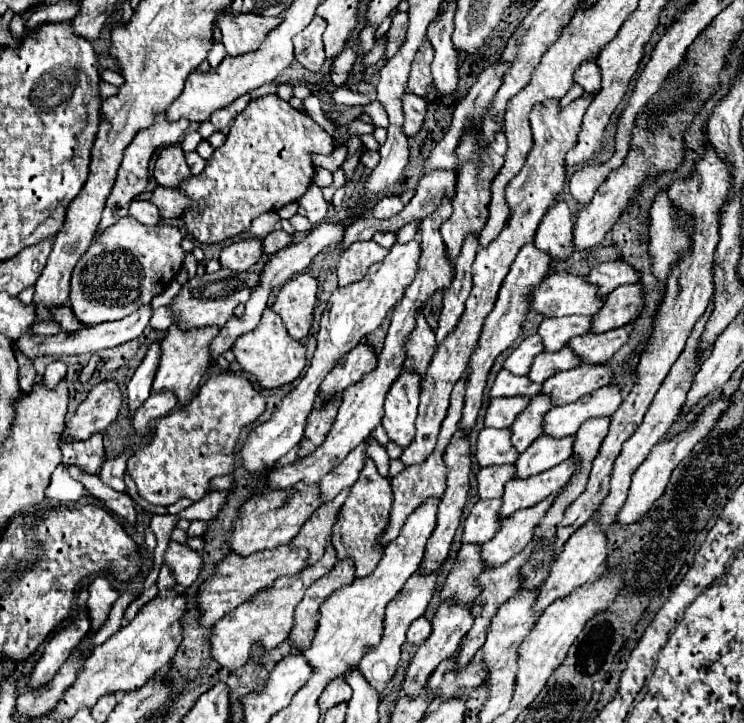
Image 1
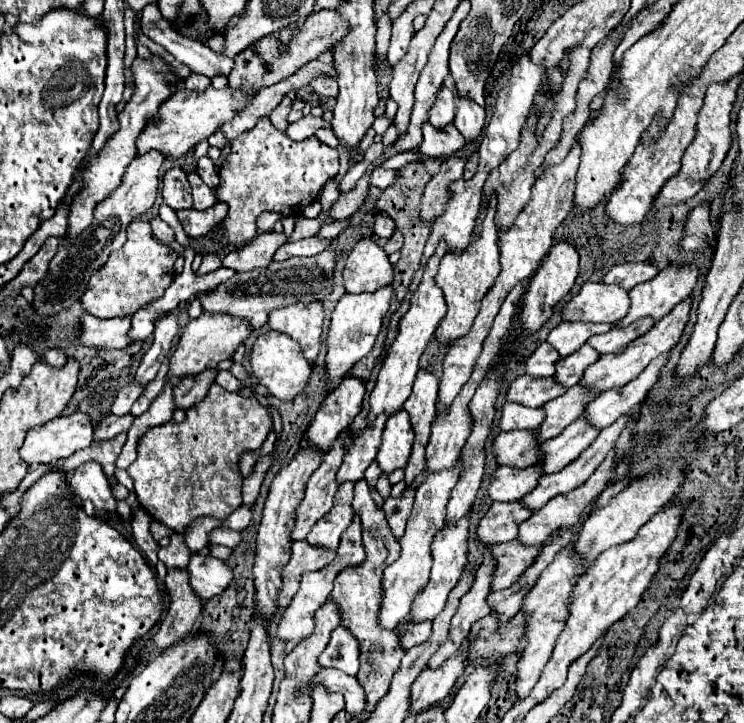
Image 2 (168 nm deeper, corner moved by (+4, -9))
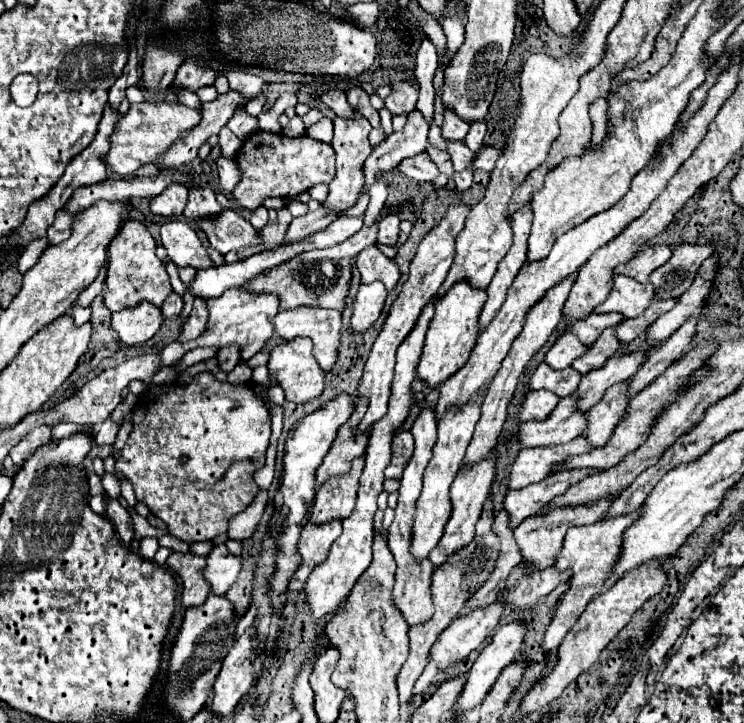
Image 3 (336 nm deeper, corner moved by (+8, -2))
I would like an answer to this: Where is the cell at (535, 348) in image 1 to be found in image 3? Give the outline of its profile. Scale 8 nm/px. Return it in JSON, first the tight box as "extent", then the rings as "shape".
{"extent":[544,332,588,370],"shape":[[[564,332],[564,334],[560,334],[560,336],[556,338],[556,342],[552,344],[552,348],[546,352],[544,362],[546,362],[548,366],[552,366],[552,368],[562,370],[562,368],[572,366],[572,362],[574,362],[576,358],[584,356],[586,352],[588,352],[588,346],[582,344],[582,342],[576,338],[576,334]]]}

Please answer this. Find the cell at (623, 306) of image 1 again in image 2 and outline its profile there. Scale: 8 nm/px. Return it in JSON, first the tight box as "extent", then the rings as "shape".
{"extent":[614,265,698,329],"shape":[[[684,265],[684,267],[668,267],[664,271],[660,271],[654,279],[642,283],[642,285],[636,285],[628,291],[628,297],[630,297],[630,309],[626,313],[626,317],[622,317],[614,327],[622,329],[622,327],[628,327],[630,323],[642,319],[642,317],[650,317],[654,321],[662,319],[666,313],[670,313],[680,301],[684,301],[694,285],[696,285],[696,277],[698,277],[698,269],[694,265]]]}

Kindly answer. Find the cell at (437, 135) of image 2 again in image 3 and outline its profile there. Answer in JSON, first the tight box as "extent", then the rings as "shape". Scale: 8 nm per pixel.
{"extent":[448,142,476,172],"shape":[[[448,142],[448,154],[452,156],[452,164],[454,164],[454,172],[462,172],[462,170],[474,170],[472,162],[476,160],[476,154],[466,146],[466,144],[456,144],[456,142]]]}

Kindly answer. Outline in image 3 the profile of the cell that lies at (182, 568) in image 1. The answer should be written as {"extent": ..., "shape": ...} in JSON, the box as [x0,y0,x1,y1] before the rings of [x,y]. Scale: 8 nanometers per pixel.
{"extent":[204,544,242,596],"shape":[[[218,544],[210,554],[208,554],[208,566],[204,570],[204,578],[208,580],[212,592],[224,596],[230,586],[236,582],[240,570],[242,570],[242,560],[238,556],[232,556],[224,544]]]}

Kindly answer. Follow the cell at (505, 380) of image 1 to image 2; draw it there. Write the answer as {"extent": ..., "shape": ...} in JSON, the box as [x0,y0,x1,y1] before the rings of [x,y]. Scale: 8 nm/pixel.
{"extent":[506,375,566,407],"shape":[[[528,375],[516,377],[508,391],[506,391],[506,399],[526,405],[526,407],[542,407],[546,401],[562,395],[566,389],[558,387],[556,383],[552,383],[550,379],[528,379]]]}

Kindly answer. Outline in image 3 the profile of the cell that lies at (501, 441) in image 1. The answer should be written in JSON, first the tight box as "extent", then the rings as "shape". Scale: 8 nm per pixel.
{"extent":[520,394,586,448],"shape":[[[578,394],[562,398],[556,410],[542,422],[520,424],[520,444],[526,448],[552,446],[584,434],[586,412],[578,408]]]}

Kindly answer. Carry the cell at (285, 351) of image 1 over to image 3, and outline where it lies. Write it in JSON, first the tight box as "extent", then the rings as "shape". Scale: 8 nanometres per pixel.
{"extent":[268,338,324,404],"shape":[[[296,338],[270,352],[268,370],[278,378],[286,400],[302,404],[324,392],[324,370],[314,360],[312,340]]]}

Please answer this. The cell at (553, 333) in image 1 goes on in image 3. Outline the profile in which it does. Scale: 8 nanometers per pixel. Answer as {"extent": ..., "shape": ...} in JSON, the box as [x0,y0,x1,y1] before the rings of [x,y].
{"extent":[570,314,624,346],"shape":[[[592,314],[592,316],[588,316],[588,320],[580,320],[580,324],[576,324],[576,328],[570,328],[570,330],[576,332],[580,342],[592,346],[604,328],[616,326],[622,320],[624,320],[624,316],[620,316],[620,314]]]}

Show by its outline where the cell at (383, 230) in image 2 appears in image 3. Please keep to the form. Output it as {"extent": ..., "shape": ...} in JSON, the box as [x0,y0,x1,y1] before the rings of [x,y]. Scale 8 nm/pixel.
{"extent":[378,216,400,246],"shape":[[[386,216],[380,220],[380,230],[378,230],[378,242],[386,246],[398,246],[398,234],[400,234],[400,218],[398,216]]]}

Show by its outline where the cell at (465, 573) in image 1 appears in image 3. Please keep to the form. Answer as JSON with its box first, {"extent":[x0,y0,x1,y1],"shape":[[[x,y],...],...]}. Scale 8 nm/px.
{"extent":[514,496,614,568],"shape":[[[610,496],[610,498],[596,500],[590,506],[584,504],[584,506],[576,506],[576,508],[572,508],[572,506],[554,508],[546,516],[532,516],[532,518],[524,520],[518,528],[514,528],[514,536],[516,536],[516,542],[520,544],[520,552],[524,556],[524,562],[532,562],[538,568],[548,568],[550,564],[554,564],[556,558],[558,558],[558,552],[562,550],[566,530],[572,528],[572,526],[584,526],[584,524],[592,524],[592,522],[604,520],[604,516],[608,514],[612,502],[614,502],[614,498]]]}

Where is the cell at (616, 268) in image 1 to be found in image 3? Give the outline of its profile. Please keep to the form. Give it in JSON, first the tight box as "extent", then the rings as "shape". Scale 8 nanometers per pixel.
{"extent":[616,246,672,282],"shape":[[[646,246],[640,252],[640,256],[636,256],[636,260],[620,264],[620,268],[616,268],[616,274],[630,276],[638,282],[648,282],[650,274],[664,262],[668,262],[670,256],[672,256],[670,246]]]}

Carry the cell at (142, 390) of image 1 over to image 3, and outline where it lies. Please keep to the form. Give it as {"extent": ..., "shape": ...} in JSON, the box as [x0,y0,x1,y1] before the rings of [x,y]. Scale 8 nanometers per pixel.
{"extent":[162,292,182,318],"shape":[[[172,292],[162,304],[162,312],[164,312],[164,318],[172,318],[172,316],[180,314],[182,312],[182,296]]]}

